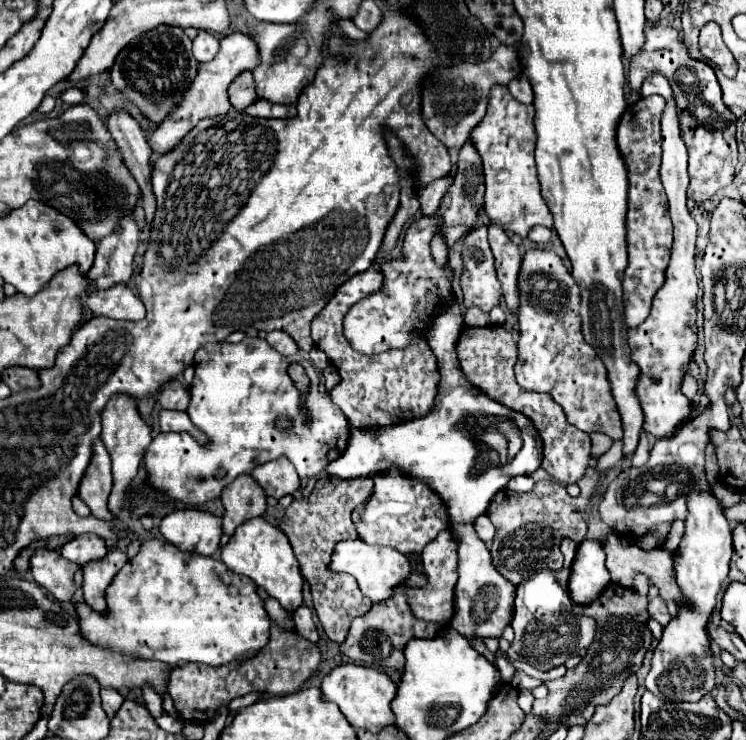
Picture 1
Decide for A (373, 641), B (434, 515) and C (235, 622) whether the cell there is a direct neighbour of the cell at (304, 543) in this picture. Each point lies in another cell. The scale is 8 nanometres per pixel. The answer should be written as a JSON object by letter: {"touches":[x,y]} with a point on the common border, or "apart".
{"A":{"touches":[354,619]},"B":{"touches":[372,489]},"C":"apart"}

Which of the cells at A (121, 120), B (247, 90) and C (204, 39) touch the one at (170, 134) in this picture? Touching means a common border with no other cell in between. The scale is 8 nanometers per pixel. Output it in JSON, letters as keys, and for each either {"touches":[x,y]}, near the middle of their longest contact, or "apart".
{"A":{"touches":[151,148]},"B":{"touches":[231,82]},"C":{"touches":[215,54]}}

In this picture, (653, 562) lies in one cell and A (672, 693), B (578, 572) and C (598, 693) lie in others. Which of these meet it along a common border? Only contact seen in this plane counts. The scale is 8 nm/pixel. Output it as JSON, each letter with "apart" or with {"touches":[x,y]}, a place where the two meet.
{"A":{"touches":[676,580]},"B":{"touches":[604,561]},"C":{"touches":[620,585]}}

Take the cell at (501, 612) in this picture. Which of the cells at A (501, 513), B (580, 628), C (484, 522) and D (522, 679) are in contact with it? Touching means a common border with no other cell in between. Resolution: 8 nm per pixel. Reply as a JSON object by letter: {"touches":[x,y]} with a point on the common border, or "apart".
{"A":{"touches":[497,569]},"B":{"touches":[514,604]},"C":{"touches":[479,537]},"D":"apart"}

